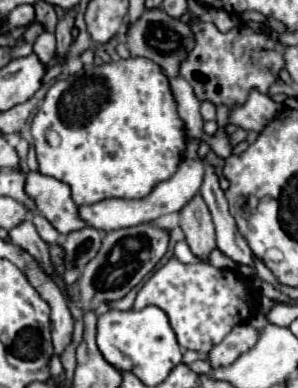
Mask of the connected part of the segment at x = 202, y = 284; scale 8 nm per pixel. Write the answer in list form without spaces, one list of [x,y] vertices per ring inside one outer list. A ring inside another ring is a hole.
[[[170,258],[162,268],[158,268],[150,280],[140,288],[134,310],[146,306],[158,306],[166,312],[170,326],[184,350],[208,354],[216,344],[220,344],[236,324],[246,322],[254,312],[256,290],[234,270],[220,270],[212,264],[182,264]]]

